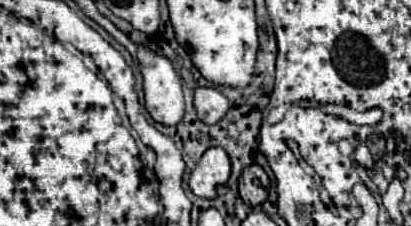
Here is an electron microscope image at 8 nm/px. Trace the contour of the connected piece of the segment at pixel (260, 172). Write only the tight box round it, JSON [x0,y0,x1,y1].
[240,165,268,207]

